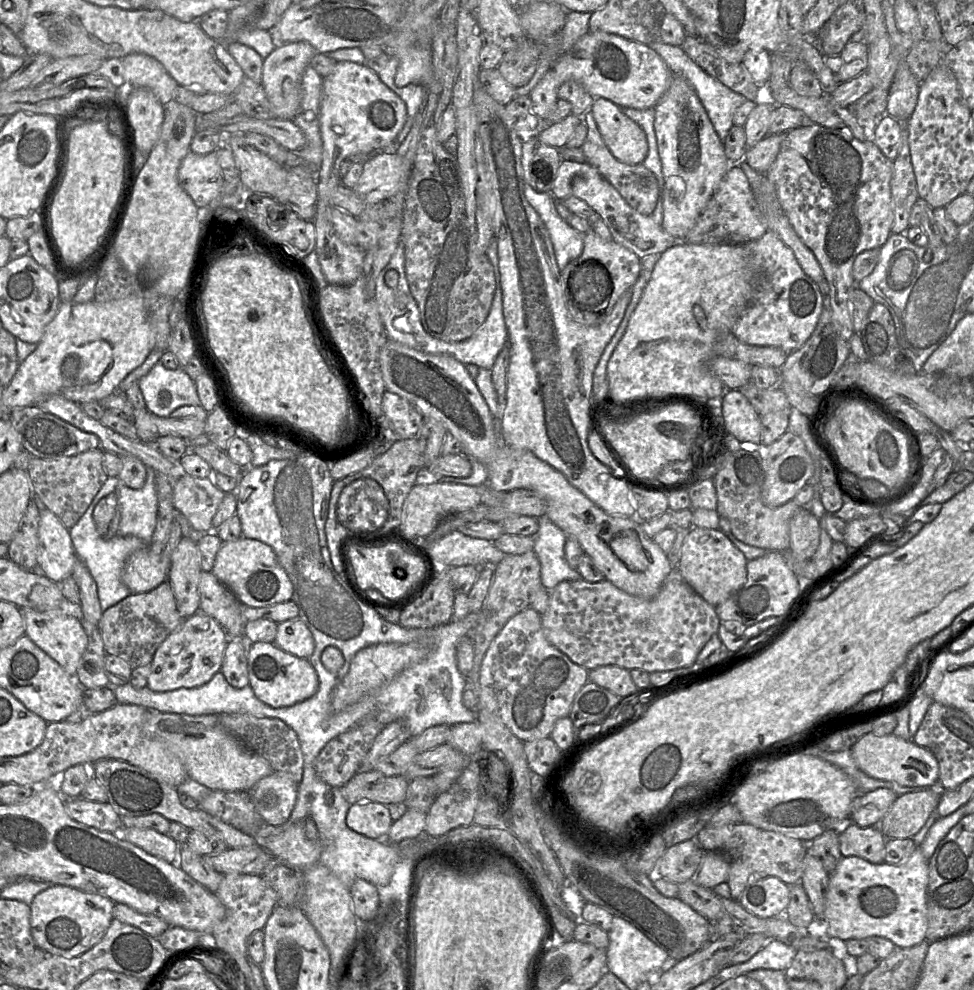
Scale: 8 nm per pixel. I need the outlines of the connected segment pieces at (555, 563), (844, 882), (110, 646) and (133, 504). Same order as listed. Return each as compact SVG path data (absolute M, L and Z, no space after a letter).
M546 517L539 518L539 530L534 535L533 552L540 563L541 586L547 591L552 591L563 581L581 580L580 574L576 569L571 568L565 560L564 545L567 535L552 521Z
M919 847L901 864L873 864L856 856L842 857L835 870L829 875L823 922L825 937L847 941L881 936L889 939L896 947L909 948L926 941L928 928L927 911L928 860Z
M168 580L145 593L130 594L102 613L98 623L106 654L124 660L133 670L150 665L159 645L182 623Z
M147 468L147 477L142 489L135 490L122 484L114 492L120 508L118 535L135 536L149 543L156 528L158 497L155 478L158 473Z

